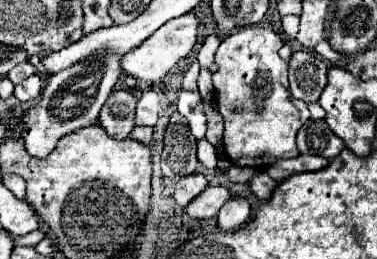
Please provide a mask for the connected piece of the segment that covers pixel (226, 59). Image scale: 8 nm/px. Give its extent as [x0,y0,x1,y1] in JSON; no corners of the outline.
[212,25,310,169]

